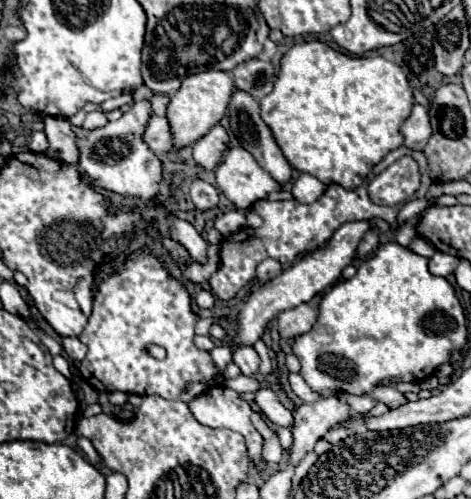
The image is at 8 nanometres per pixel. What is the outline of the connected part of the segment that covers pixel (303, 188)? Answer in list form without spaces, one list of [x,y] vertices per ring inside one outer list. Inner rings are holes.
[[[302,173],[302,175],[294,181],[294,187],[292,187],[292,195],[294,195],[296,201],[300,201],[300,203],[312,203],[312,201],[316,201],[324,191],[326,191],[326,185],[320,183],[316,177],[308,175],[308,173]]]

